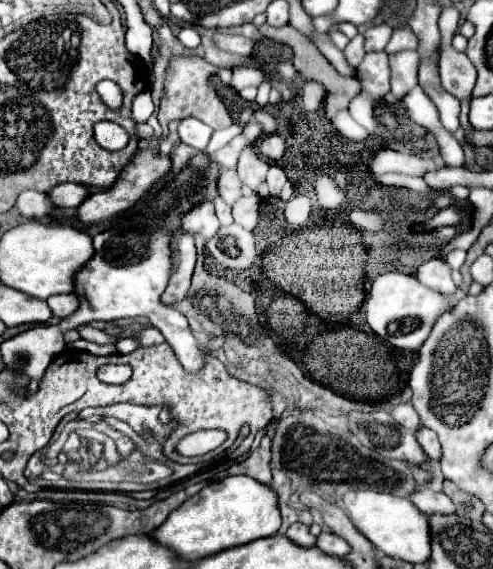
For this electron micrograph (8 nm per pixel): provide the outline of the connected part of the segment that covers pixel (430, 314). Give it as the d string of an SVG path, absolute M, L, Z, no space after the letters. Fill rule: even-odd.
M384 273L374 279L371 284L370 297L365 301L364 312L368 325L388 343L392 343L398 349L416 351L430 335L436 319L448 311L444 297L436 293L434 289L428 289L412 275L404 273Z

